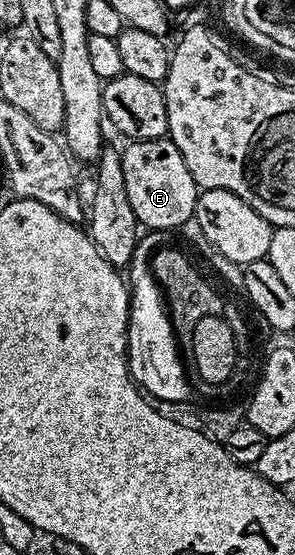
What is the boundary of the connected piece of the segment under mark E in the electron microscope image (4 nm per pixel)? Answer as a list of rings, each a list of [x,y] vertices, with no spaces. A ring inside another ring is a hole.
[[[138,139],[130,142],[121,152],[123,181],[127,185],[127,198],[142,228],[150,231],[172,232],[194,218],[199,188],[183,161],[183,153],[172,139]]]

